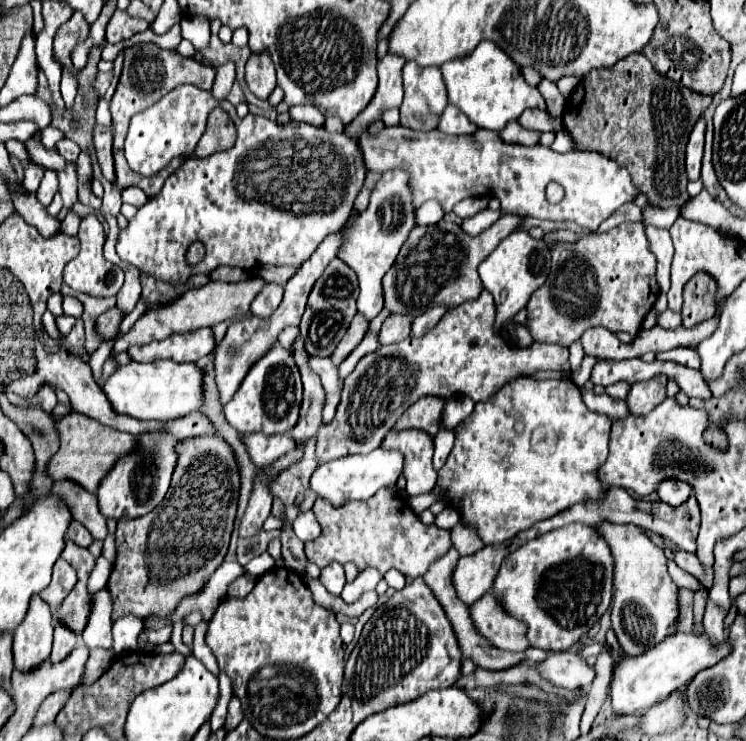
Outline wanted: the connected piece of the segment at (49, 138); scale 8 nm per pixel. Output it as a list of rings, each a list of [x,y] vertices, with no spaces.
[[[47,127],[41,131],[41,143],[47,147],[47,149],[55,149],[55,143],[63,139],[63,133],[57,129],[57,127]]]

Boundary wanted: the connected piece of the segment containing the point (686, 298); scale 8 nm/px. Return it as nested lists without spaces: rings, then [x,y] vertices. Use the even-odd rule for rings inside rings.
[[[697,275],[687,283],[687,291],[683,291],[683,327],[691,329],[699,325],[701,321],[707,321],[713,317],[713,297],[715,297],[715,285],[707,275]]]

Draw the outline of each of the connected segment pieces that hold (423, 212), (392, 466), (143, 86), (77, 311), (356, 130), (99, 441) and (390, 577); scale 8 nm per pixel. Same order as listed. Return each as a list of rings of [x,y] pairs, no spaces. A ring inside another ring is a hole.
[[[427,201],[417,209],[417,225],[435,225],[445,217],[445,211],[437,201]]]
[[[375,449],[367,455],[349,455],[343,459],[323,463],[311,477],[311,489],[319,497],[331,501],[333,505],[343,505],[353,499],[365,501],[373,497],[379,489],[395,485],[401,473],[403,473],[403,455],[399,451]]]
[[[143,43],[137,47],[131,47],[125,51],[125,65],[123,65],[123,73],[117,85],[117,91],[111,99],[111,115],[113,115],[113,131],[115,131],[115,143],[113,143],[113,155],[115,155],[115,187],[119,191],[127,189],[127,187],[139,187],[145,191],[145,195],[149,197],[149,179],[135,173],[123,155],[123,141],[127,135],[127,127],[129,127],[129,119],[139,113],[145,111],[147,107],[151,107],[153,103],[157,103],[163,95],[167,95],[169,91],[173,91],[179,85],[195,85],[199,89],[211,91],[213,87],[213,79],[215,79],[215,69],[213,67],[205,67],[201,63],[197,63],[195,59],[185,59],[181,57],[177,51],[165,51],[161,47],[157,47],[155,43]]]
[[[63,297],[63,313],[71,317],[81,317],[83,305],[75,297]]]
[[[387,53],[383,59],[379,59],[377,93],[371,99],[371,103],[365,107],[365,111],[359,113],[355,117],[355,121],[345,127],[345,133],[349,137],[357,139],[357,135],[363,133],[369,123],[379,121],[379,115],[383,115],[385,109],[401,105],[401,101],[403,101],[403,77],[401,77],[403,65],[405,65],[405,59],[399,55],[393,55],[393,53]]]
[[[79,413],[55,417],[55,429],[59,433],[59,449],[47,463],[45,473],[53,481],[69,479],[87,491],[97,491],[101,479],[115,465],[117,457],[125,455],[127,451],[131,451],[135,447],[135,437],[131,437],[127,433],[119,433],[111,427],[103,427],[101,423],[95,423],[93,419],[87,419],[85,415],[79,415]]]
[[[391,569],[391,571],[385,573],[385,581],[387,581],[387,585],[389,585],[391,589],[395,589],[395,591],[399,591],[399,589],[405,587],[405,575],[399,573],[399,571],[395,571],[395,569]]]

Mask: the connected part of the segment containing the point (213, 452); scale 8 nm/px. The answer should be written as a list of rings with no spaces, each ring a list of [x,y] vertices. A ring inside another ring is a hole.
[[[201,435],[181,441],[177,451],[179,461],[161,509],[155,507],[155,511],[145,517],[121,519],[117,523],[117,559],[107,583],[107,591],[113,601],[111,621],[129,613],[143,621],[149,617],[171,615],[181,599],[197,593],[225,559],[239,499],[239,471],[231,447],[215,435]]]

